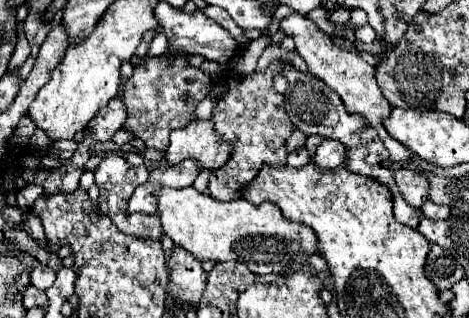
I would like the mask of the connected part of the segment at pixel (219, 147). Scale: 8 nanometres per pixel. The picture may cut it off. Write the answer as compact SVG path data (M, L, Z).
M193 120L189 126L173 130L165 162L179 164L193 156L201 168L221 168L231 158L233 146L215 134L211 120Z

